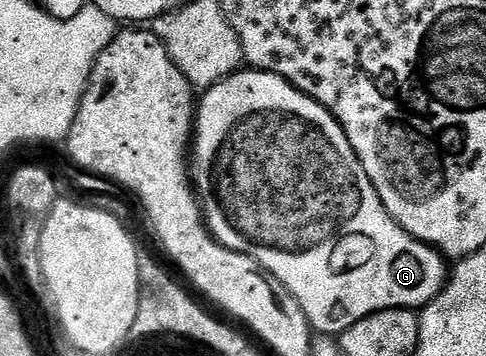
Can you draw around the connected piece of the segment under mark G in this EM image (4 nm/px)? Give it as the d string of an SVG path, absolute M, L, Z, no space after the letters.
M245 68L229 75L222 82L208 87L202 94L205 95L202 98L200 95L199 105L195 110L195 129L191 143L191 181L195 187L197 201L201 203L201 217L218 244L251 256L251 260L258 262L272 278L278 278L285 285L287 292L291 292L291 296L299 304L299 308L303 308L310 327L318 335L339 336L359 320L380 310L416 311L441 294L451 273L445 255L440 254L434 246L428 246L426 242L411 237L389 215L383 200L379 200L379 192L375 192L367 172L363 172L363 164L355 148L351 148L343 128L335 120L335 116L331 116L331 112L323 108L323 104L296 90L285 78L277 74L268 74L266 70L252 68Z

